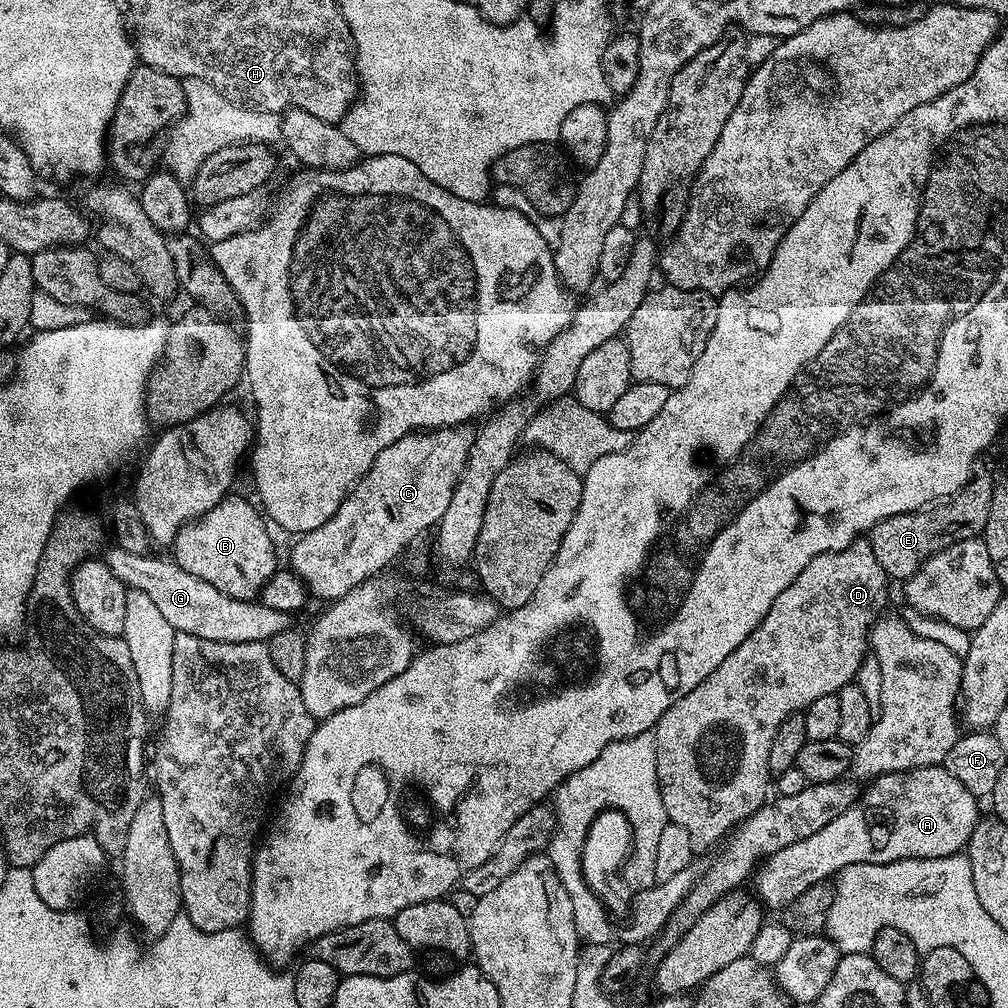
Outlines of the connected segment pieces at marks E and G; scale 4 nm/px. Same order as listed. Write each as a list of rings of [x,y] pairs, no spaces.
[[[977,471],[955,496],[918,512],[894,514],[875,524],[870,533],[870,543],[878,566],[882,566],[882,570],[893,581],[903,582],[919,572],[922,565],[938,550],[954,542],[979,537],[986,526],[986,518],[990,515],[991,489],[992,472]]]
[[[115,546],[109,548],[109,552],[102,556],[104,564],[114,570],[125,588],[148,595],[177,632],[194,634],[194,638],[206,638],[210,642],[267,642],[274,638],[274,634],[290,627],[289,613],[270,610],[270,606],[259,602],[230,598],[230,594],[214,590],[210,582],[186,574],[175,559],[163,560],[155,554],[143,556]]]

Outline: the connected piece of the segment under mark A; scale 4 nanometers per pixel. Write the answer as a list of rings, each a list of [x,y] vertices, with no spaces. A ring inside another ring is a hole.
[[[943,766],[934,768],[912,768],[909,772],[888,772],[884,776],[875,777],[874,782],[859,793],[855,804],[852,804],[834,822],[822,826],[818,834],[810,834],[802,842],[794,842],[794,846],[786,846],[778,850],[778,854],[768,857],[759,865],[755,873],[756,892],[761,905],[765,909],[782,910],[798,894],[810,890],[810,886],[831,881],[846,866],[855,864],[889,864],[899,860],[917,860],[918,858],[946,858],[963,853],[968,847],[982,813],[978,798],[950,774]]]

